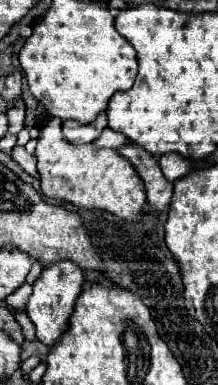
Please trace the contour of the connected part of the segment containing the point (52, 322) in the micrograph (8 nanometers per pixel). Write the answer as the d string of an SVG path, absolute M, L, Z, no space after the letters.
M57 261L49 267L45 267L41 271L41 275L37 277L37 281L33 283L33 293L27 301L27 315L35 325L37 331L37 339L45 345L53 345L55 339L59 339L59 335L67 329L67 321L69 315L73 313L75 307L75 299L81 293L81 287L85 283L83 271L79 269L79 265L75 265L73 261Z

